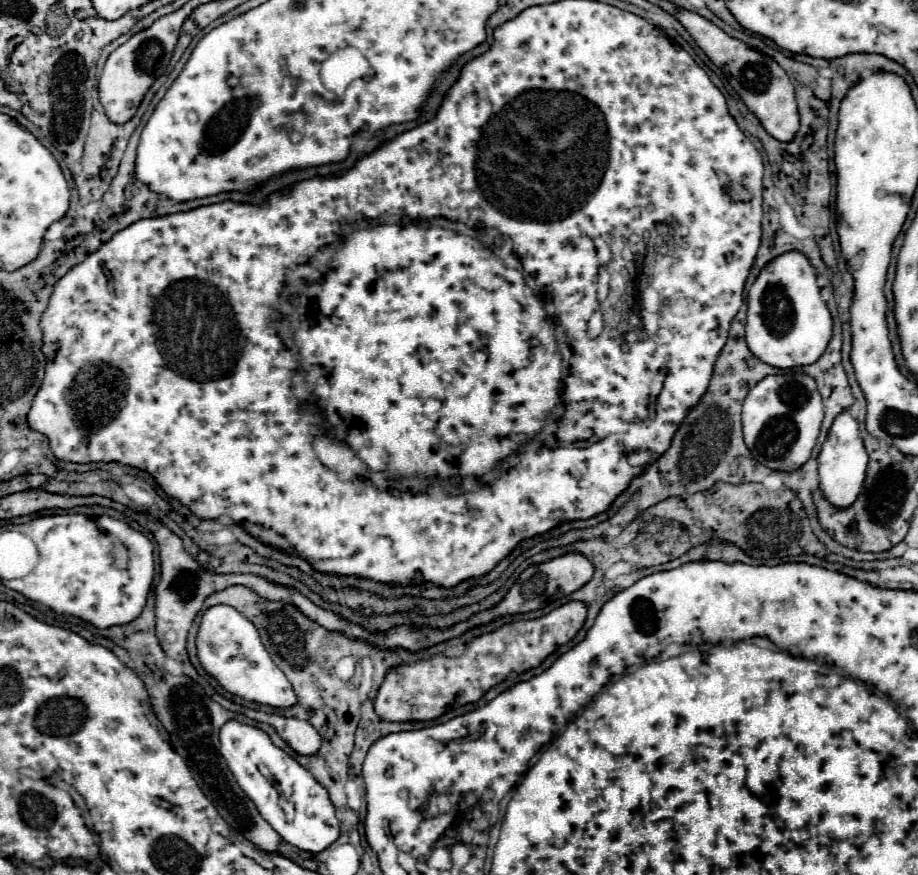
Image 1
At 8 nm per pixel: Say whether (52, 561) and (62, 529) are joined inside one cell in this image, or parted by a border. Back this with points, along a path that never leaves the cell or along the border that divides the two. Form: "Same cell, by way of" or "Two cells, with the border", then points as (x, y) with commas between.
Same cell, by way of (57, 545)

